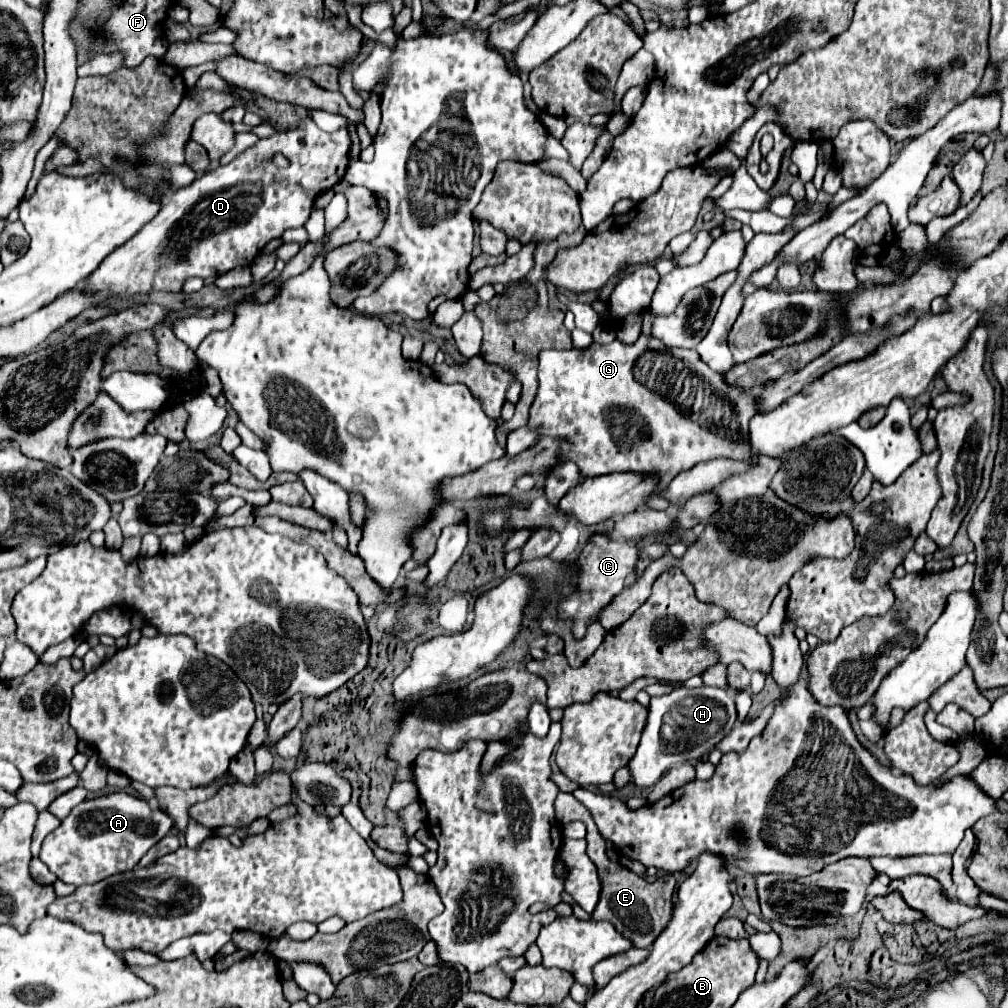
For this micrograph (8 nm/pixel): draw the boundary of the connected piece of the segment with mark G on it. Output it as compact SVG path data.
M640 337L632 347L624 347L622 343L618 343L618 341L614 341L614 343L610 344L598 344L592 343L587 348L576 349L572 348L570 350L544 350L540 353L540 369L538 369L538 393L536 393L536 399L534 399L534 405L532 405L532 409L530 409L530 421L528 421L528 425L532 427L532 429L536 429L540 435L550 435L550 437L566 437L566 443L562 445L562 449L560 449L560 459L562 461L574 461L578 467L580 467L580 471L582 471L582 475L584 477L590 477L590 475L606 475L606 473L614 473L614 471L658 471L658 469L662 469L662 481L660 481L660 485L658 485L658 489L662 489L662 485L668 485L680 471L686 471L686 469L692 469L696 463L700 463L700 461L708 461L708 459L714 459L714 457L732 457L732 459L746 459L748 457L748 453L750 453L750 449L748 449L748 421L750 421L750 417L754 415L758 411L758 407L756 407L756 399L754 399L754 395L752 393L740 393L740 389L734 389L734 387L730 387L730 385L726 385L724 381L722 381L722 375L718 375L718 373L714 373L708 365L702 365L702 361L698 361L698 353L696 351L692 351L692 349L674 349L674 347L666 347L662 341L658 341L658 339L652 339L652 337Z

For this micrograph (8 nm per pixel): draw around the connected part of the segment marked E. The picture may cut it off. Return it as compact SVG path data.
M560 793L554 807L556 807L558 819L578 819L588 827L588 833L586 833L588 849L586 849L586 853L592 859L592 863L598 867L598 879L602 883L600 901L598 901L598 905L592 913L592 919L610 921L614 925L614 929L618 929L618 933L622 933L626 939L630 939L632 945L636 945L636 947L650 947L656 941L656 937L662 933L662 929L668 927L668 921L672 919L672 911L674 911L672 895L674 895L674 889L676 889L674 875L666 873L666 875L658 877L654 883L650 883L650 881L638 877L636 873L632 873L630 869L622 867L620 863L614 863L606 855L606 841L598 833L594 819L590 817L586 807L574 795Z

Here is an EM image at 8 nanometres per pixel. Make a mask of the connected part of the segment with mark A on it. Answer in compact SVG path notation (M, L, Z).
M110 793L96 799L86 799L62 819L60 827L46 835L40 859L64 883L84 885L102 881L114 873L130 871L158 839L168 835L172 819L152 807L148 801L130 793Z

